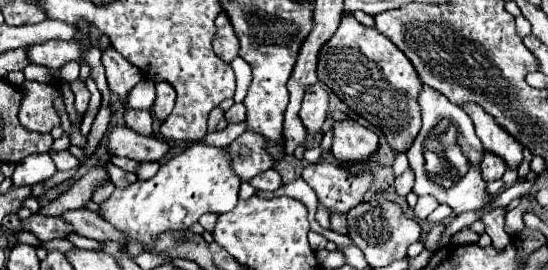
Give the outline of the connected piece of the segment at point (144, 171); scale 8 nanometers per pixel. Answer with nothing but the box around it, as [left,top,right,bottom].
[136,162,160,180]

